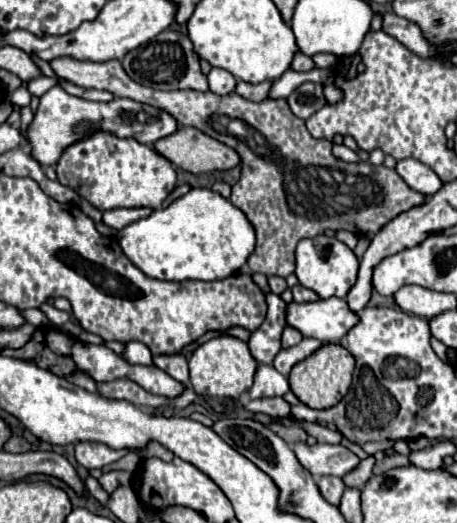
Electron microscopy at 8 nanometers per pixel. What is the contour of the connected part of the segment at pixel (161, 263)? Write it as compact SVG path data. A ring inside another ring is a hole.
M191 188L185 196L173 200L167 208L151 210L147 218L131 222L117 234L123 254L149 278L157 280L221 280L241 270L255 248L255 232L245 214L227 198L209 188Z

